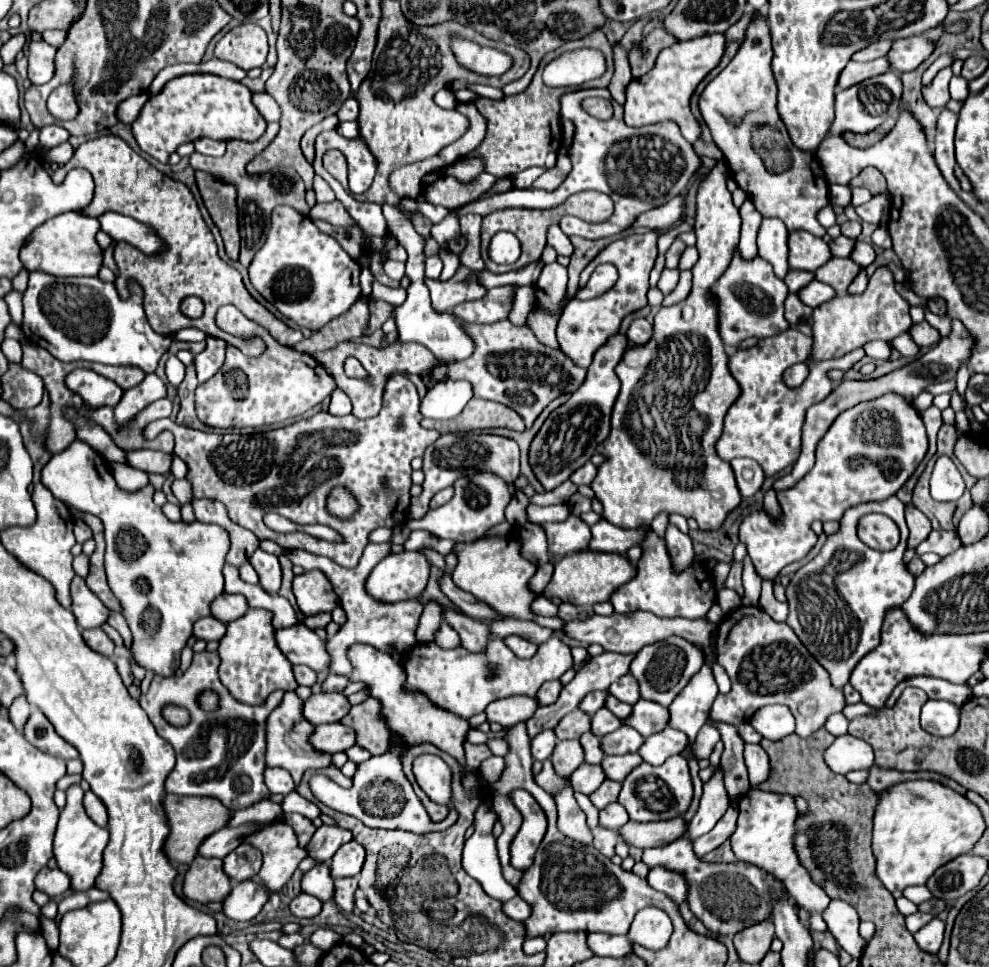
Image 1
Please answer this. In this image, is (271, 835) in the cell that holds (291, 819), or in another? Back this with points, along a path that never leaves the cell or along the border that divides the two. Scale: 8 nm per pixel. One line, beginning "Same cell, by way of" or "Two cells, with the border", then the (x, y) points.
Two cells, with the border (281, 819), (282, 822), (291, 826), (292, 830), (294, 830), (295, 839), (298, 839), (299, 847), (306, 849)

